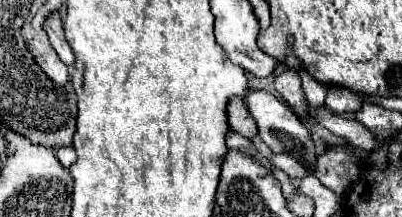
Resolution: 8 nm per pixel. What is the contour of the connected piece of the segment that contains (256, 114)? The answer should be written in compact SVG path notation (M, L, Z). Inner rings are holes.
M250 91L250 93L244 97L244 103L246 103L246 107L248 107L248 113L250 113L252 119L256 121L260 139L272 149L272 153L292 155L294 159L302 159L302 163L312 163L312 159L316 159L310 131L306 129L304 123L300 123L300 119L296 119L296 115L290 111L290 107L288 107L286 103L278 101L278 99L276 99L272 93L268 93L268 91Z

